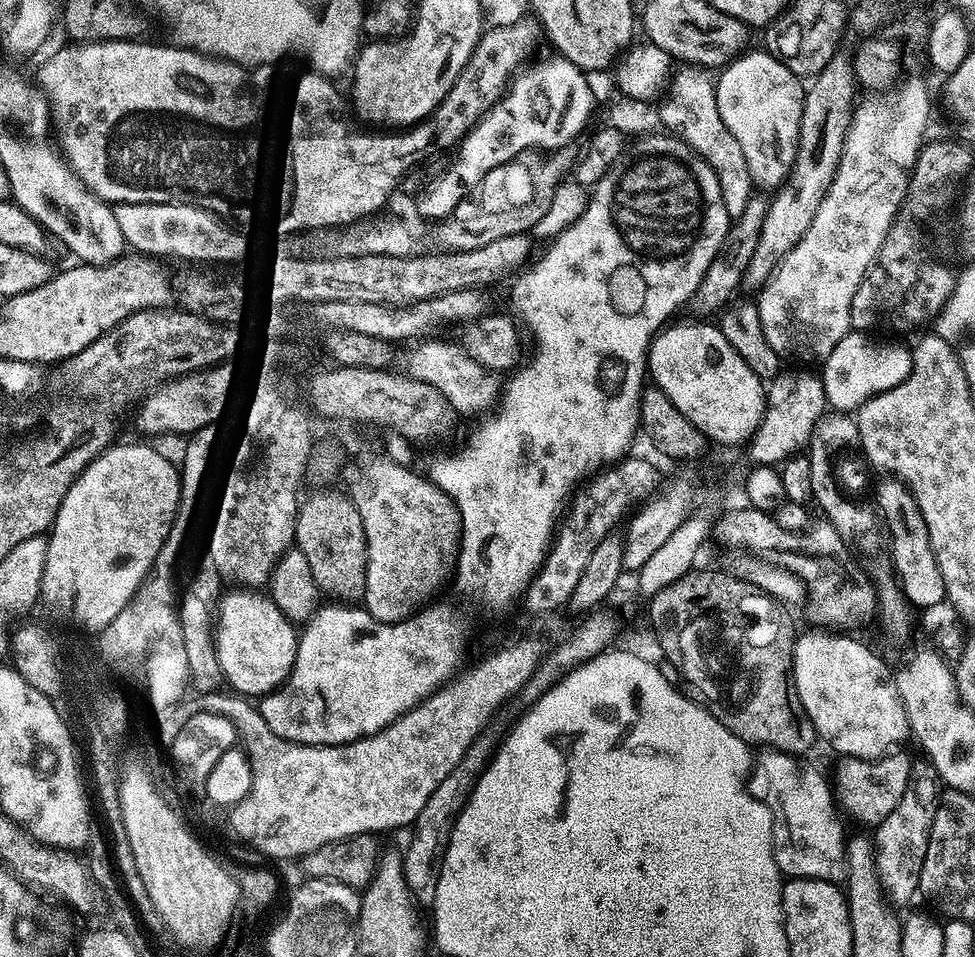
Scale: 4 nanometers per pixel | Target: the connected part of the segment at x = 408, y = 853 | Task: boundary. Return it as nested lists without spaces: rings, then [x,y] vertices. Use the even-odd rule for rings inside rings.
[[[483,739],[476,740],[465,754],[463,762],[442,782],[442,786],[430,794],[426,806],[418,814],[414,825],[416,833],[412,836],[408,848],[403,849],[405,882],[409,888],[411,899],[424,910],[431,909],[434,894],[438,894],[438,874],[446,854],[446,846],[450,842],[452,826],[456,822],[456,815],[464,809],[468,802],[468,793],[476,785],[476,778],[484,770],[490,759],[490,748],[484,745]],[[420,904],[421,906],[420,906]]]

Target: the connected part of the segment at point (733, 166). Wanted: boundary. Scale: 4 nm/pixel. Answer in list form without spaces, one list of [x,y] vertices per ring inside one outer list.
[[[684,64],[679,68],[671,75],[666,88],[667,98],[658,108],[661,125],[669,133],[686,141],[699,156],[708,161],[708,165],[715,170],[719,178],[729,217],[734,220],[743,219],[748,203],[752,199],[754,181],[746,164],[742,146],[722,121],[713,75],[709,69],[700,65]]]

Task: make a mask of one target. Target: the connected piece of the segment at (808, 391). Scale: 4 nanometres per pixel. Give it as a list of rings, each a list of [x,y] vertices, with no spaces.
[[[781,371],[769,381],[765,393],[763,420],[748,444],[747,457],[756,466],[779,465],[808,445],[814,426],[827,411],[823,379],[816,373]]]

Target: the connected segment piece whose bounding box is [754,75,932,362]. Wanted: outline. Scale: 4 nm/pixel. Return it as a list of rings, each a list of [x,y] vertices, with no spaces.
[[[906,76],[891,88],[865,95],[868,97],[865,100],[863,97],[853,108],[834,182],[826,198],[822,198],[822,206],[818,206],[818,214],[814,214],[810,230],[806,230],[806,234],[802,234],[802,242],[798,242],[798,246],[791,248],[786,258],[778,262],[772,277],[759,289],[760,297],[755,297],[762,334],[766,334],[766,342],[770,342],[781,358],[788,359],[789,356],[792,360],[823,362],[852,328],[850,306],[854,302],[854,294],[858,294],[862,278],[880,253],[882,242],[886,242],[904,195],[908,193],[908,177],[914,162],[929,135],[932,96],[928,93],[928,84],[920,76]]]

